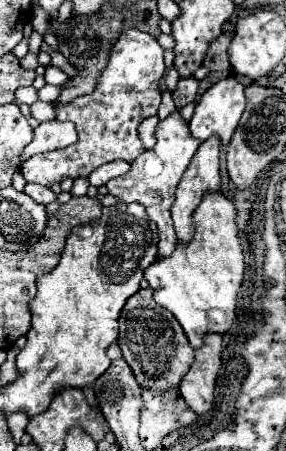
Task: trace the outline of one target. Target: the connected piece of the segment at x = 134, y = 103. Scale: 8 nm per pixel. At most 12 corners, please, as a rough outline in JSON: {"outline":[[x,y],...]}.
{"outline":[[122,33],[92,95],[52,103],[78,141],[22,163],[52,187],[144,151],[164,49]]}

